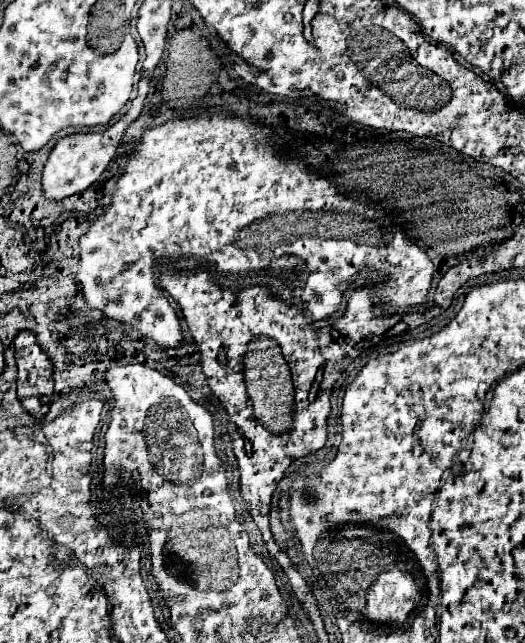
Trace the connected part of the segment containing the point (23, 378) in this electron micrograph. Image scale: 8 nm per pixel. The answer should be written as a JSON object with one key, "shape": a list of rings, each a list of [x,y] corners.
{"shape":[[[21,330],[15,340],[17,360],[17,396],[23,408],[35,418],[43,418],[53,400],[53,362],[37,344],[35,334]]]}

